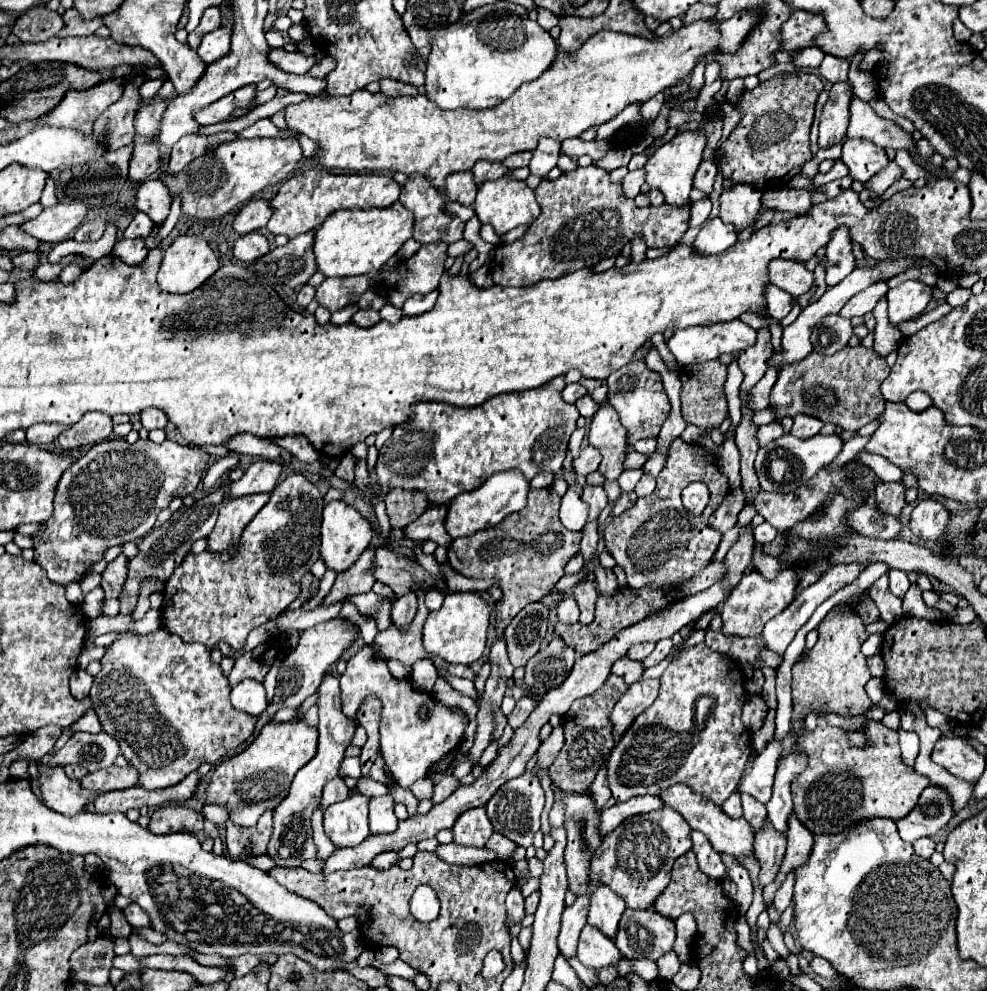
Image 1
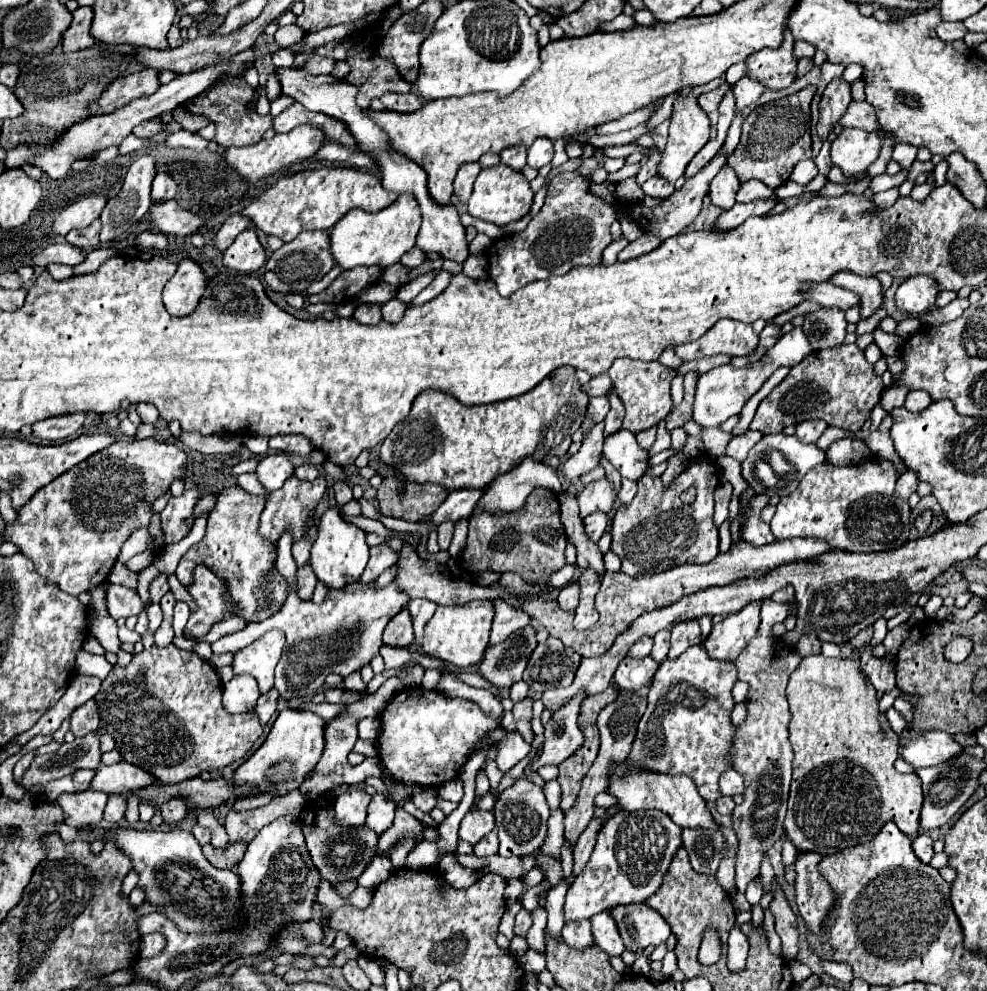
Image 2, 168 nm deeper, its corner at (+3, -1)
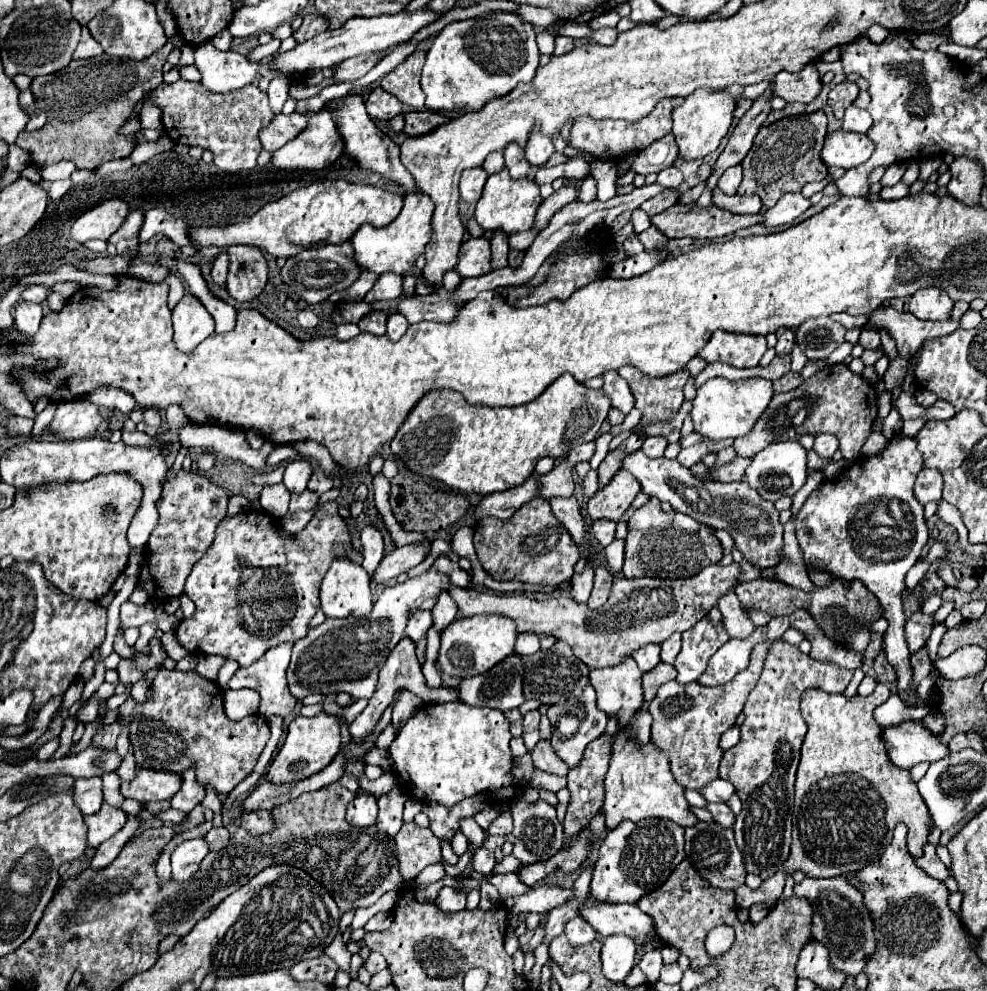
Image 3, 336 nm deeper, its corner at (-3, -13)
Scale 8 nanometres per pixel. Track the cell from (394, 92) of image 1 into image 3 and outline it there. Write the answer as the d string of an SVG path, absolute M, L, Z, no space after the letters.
M422 110L422 112L406 112L404 114L404 134L408 136L418 136L418 134L424 134L444 122L448 122L446 116L442 116L440 112L432 112L432 110Z

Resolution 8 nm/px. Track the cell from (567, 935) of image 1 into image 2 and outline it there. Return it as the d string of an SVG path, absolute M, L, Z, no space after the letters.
M620 810L618 814L608 816L596 836L596 846L584 872L574 880L574 886L568 888L564 904L566 922L590 918L618 904L644 902L648 896L652 896L660 888L674 852L682 846L680 832L682 828L658 810Z

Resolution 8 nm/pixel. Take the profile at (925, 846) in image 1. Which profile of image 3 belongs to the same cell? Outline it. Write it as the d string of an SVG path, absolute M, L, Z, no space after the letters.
M928 844L928 846L924 846L924 848L926 848L926 850L924 850L924 856L918 858L916 864L918 864L928 876L932 876L932 878L936 878L936 880L944 880L944 878L950 874L950 870L938 860L938 856L936 856L936 846L934 846L934 844Z

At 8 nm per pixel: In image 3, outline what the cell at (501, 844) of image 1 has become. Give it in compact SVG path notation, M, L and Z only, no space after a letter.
M478 848L476 854L474 854L472 864L474 864L474 870L476 870L478 874L486 876L486 874L492 872L492 866L494 866L494 854L488 852L488 850L484 850L484 848Z

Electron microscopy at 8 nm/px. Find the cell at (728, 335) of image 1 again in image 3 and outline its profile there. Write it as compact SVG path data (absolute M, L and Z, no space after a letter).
M712 334L708 346L698 352L698 358L712 362L726 362L734 368L756 368L762 354L766 352L766 338L756 338L752 334Z

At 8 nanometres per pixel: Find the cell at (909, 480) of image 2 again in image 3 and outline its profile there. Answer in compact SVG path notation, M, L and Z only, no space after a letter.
M922 470L916 478L916 486L914 486L914 496L920 504L932 502L932 500L940 500L942 494L942 478L938 470Z

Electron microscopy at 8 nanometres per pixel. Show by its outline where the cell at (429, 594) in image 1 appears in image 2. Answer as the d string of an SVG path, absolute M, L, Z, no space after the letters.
M412 600L408 604L408 612L412 616L412 626L414 626L414 634L416 634L416 642L422 640L424 636L424 626L428 622L428 618L434 614L436 604L434 602L426 602L426 600Z

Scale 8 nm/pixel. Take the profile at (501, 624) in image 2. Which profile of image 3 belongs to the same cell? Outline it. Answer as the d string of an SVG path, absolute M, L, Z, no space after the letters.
M530 632L518 634L514 650L516 650L518 654L524 654L524 656L528 656L528 654L534 654L536 650L540 650L540 638L538 638L536 634L530 634Z

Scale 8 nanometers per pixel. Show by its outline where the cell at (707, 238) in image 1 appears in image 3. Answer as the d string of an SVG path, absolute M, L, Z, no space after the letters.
M784 194L772 210L762 212L762 224L764 226L790 224L794 218L798 218L808 208L810 208L810 200L804 198L802 194Z

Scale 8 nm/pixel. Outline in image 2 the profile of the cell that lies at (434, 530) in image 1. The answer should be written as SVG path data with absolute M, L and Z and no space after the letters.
M452 490L448 494L448 498L444 500L444 504L432 514L432 524L438 526L446 520L462 520L462 518L470 518L470 514L474 512L474 508L478 506L478 500L482 498L482 490Z

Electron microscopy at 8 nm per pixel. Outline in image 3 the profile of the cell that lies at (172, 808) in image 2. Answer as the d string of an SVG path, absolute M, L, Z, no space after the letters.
M186 770L184 776L182 776L182 786L174 794L170 804L172 804L174 810L180 810L180 812L188 814L202 798L204 798L204 788L196 782L194 770Z

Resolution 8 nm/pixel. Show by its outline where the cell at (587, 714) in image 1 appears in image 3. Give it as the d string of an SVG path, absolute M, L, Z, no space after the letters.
M602 734L596 740L592 740L586 746L584 752L584 762L580 762L580 766L576 766L576 770L568 772L568 790L570 790L570 802L568 802L568 812L564 818L564 834L572 836L578 830L582 830L592 816L602 808L604 802L604 774L608 770L608 762L610 762L610 752L612 752L612 736Z

